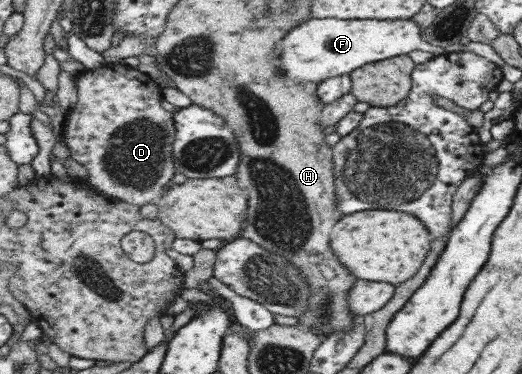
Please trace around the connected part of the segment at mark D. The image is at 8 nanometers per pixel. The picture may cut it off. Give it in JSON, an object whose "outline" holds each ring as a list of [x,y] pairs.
{"outline":[[[104,63],[100,68],[86,71],[81,77],[78,77],[78,101],[75,108],[70,111],[68,122],[66,123],[65,144],[70,148],[70,156],[88,170],[87,182],[107,196],[115,197],[139,207],[144,204],[157,204],[160,198],[168,192],[169,186],[172,185],[171,180],[175,178],[175,173],[177,171],[176,157],[175,154],[173,154],[173,144],[176,142],[177,134],[176,117],[175,113],[169,112],[169,110],[163,108],[163,104],[161,104],[161,102],[163,102],[163,92],[161,89],[162,87],[158,80],[153,79],[147,73],[140,72],[137,68],[123,66],[119,63]]]}

